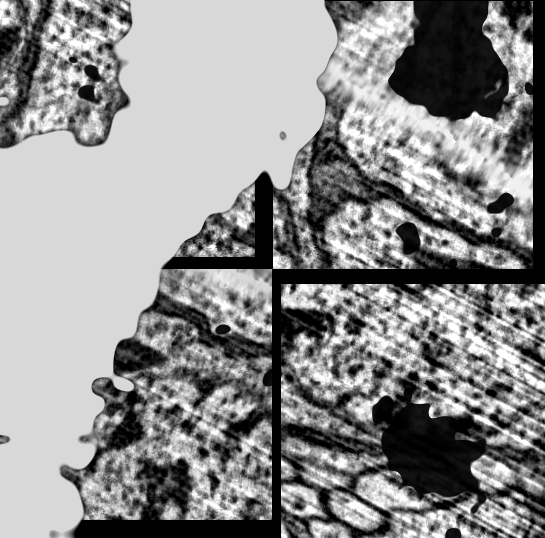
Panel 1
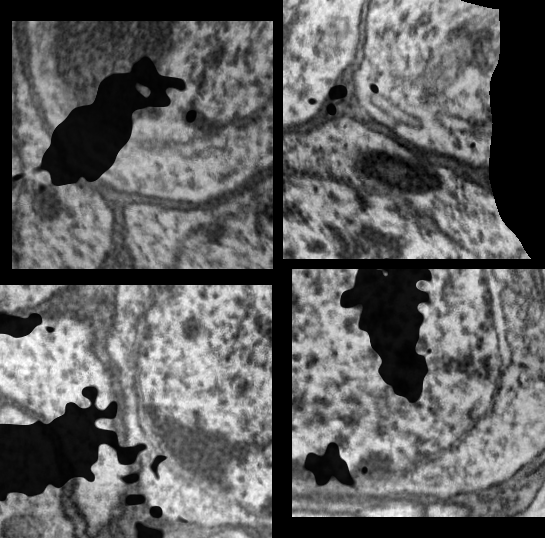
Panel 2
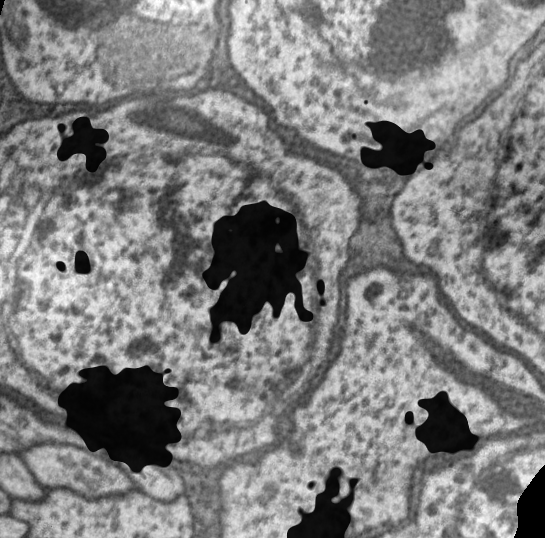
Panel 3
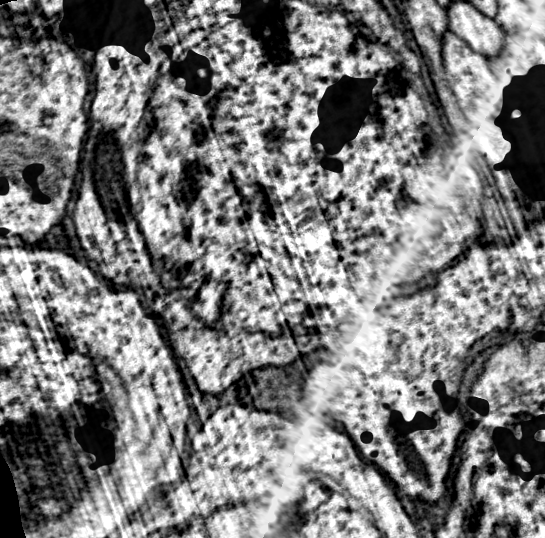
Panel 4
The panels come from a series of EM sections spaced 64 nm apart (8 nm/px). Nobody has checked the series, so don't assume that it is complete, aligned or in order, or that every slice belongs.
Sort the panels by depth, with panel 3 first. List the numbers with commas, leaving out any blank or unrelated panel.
3, 1, 4, 2

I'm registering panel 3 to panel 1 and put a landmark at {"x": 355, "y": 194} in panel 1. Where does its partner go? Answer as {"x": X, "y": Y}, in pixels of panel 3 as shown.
{"x": 394, "y": 275}

